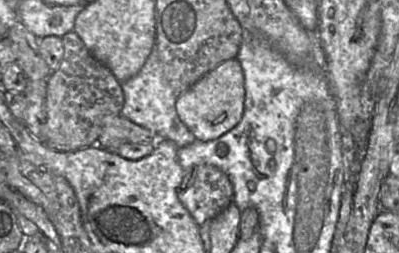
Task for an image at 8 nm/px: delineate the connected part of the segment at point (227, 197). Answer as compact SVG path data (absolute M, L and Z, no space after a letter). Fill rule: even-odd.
M207 164L186 171L178 193L180 202L199 226L233 203L233 195L228 175Z

